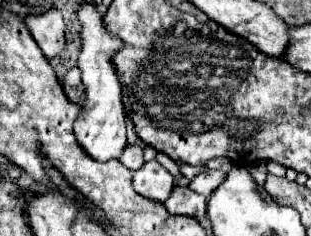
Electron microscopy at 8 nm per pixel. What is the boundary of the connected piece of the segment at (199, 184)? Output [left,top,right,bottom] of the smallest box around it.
[189,170,227,198]

